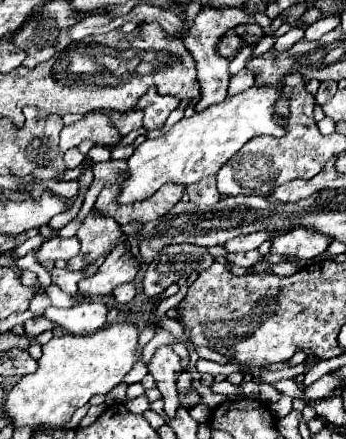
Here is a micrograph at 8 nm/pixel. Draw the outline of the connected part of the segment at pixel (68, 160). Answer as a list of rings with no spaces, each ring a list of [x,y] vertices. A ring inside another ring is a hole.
[[[77,147],[65,151],[65,155],[63,155],[63,161],[65,161],[65,167],[67,167],[67,169],[75,169],[75,167],[79,167],[83,159],[85,159],[85,155],[81,155]]]

